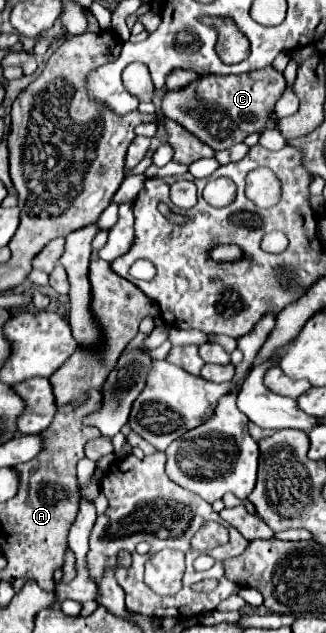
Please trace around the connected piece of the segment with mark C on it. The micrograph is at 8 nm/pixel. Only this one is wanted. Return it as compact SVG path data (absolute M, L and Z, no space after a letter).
M273 66L239 76L209 74L209 76L199 76L197 80L189 82L185 88L167 90L161 100L161 110L165 118L179 122L201 142L205 142L207 146L219 152L233 144L243 142L253 132L263 132L269 124L269 118L265 118L265 110L275 108L285 88L287 88L287 80L283 72L275 70Z

